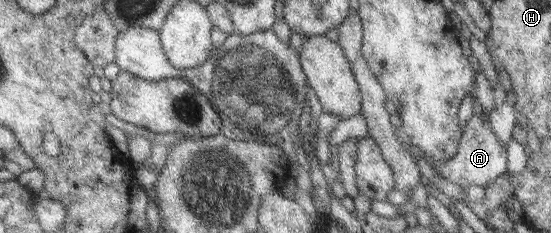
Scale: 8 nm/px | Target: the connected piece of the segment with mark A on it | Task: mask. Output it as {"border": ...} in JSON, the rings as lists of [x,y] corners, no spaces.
{"border":[[[473,114],[471,119],[468,119],[466,126],[462,129],[454,155],[446,159],[444,163],[440,163],[436,169],[440,177],[461,188],[468,187],[468,185],[485,188],[489,183],[493,183],[498,175],[506,173],[504,146],[496,141],[488,123],[482,122],[479,118]]]}

